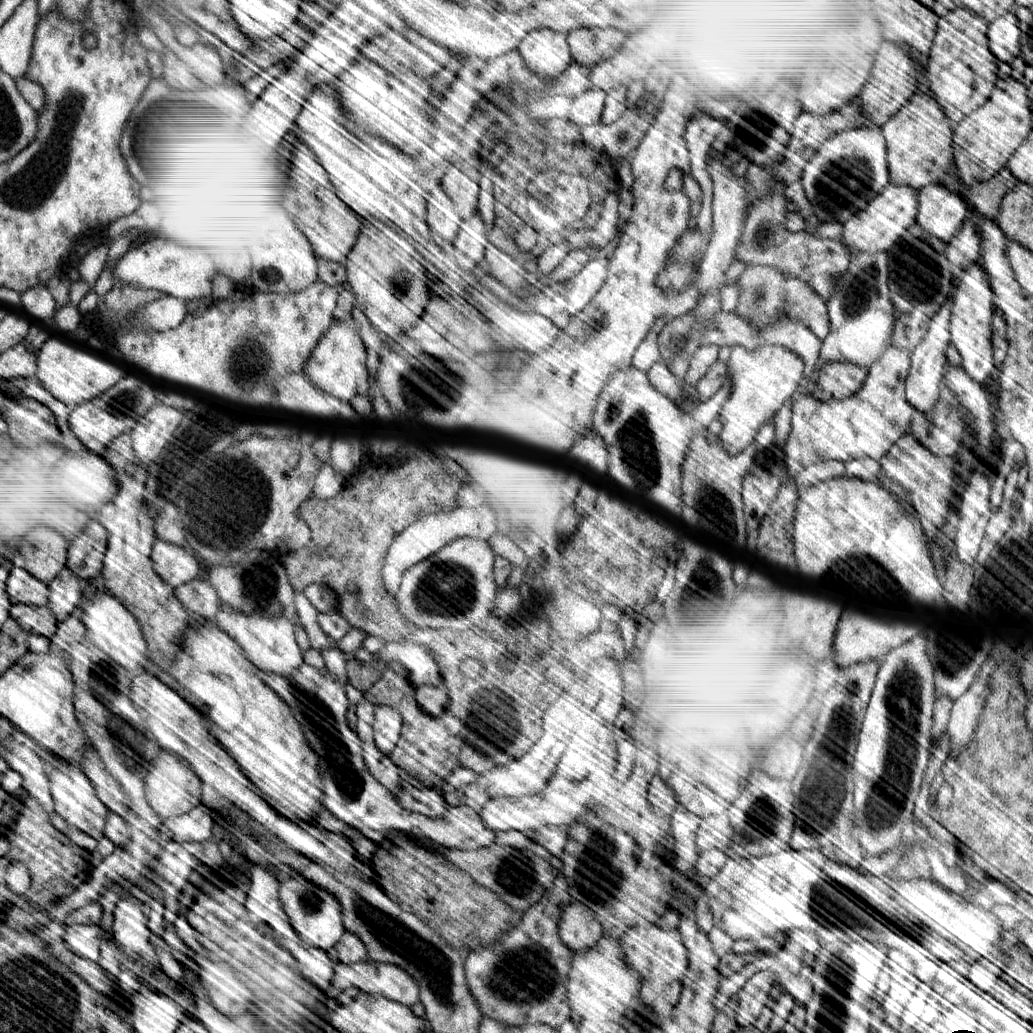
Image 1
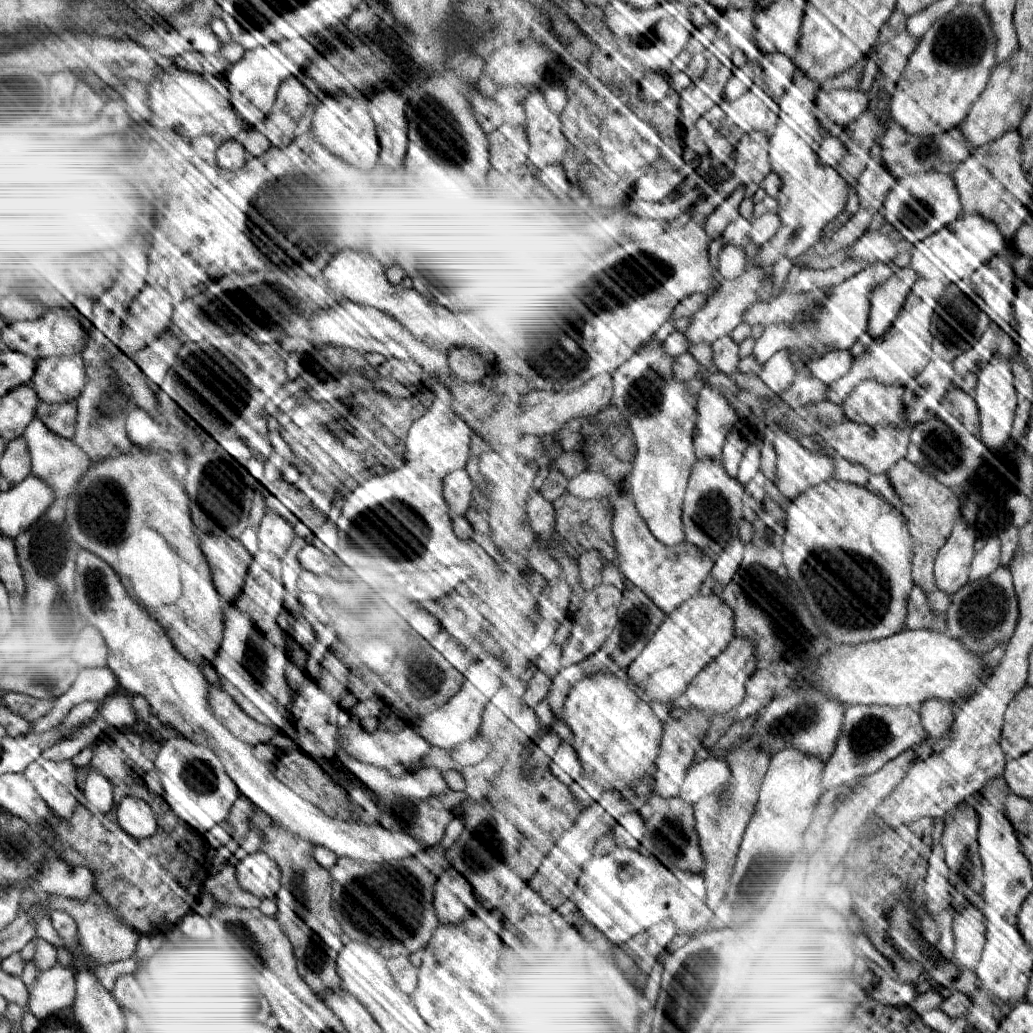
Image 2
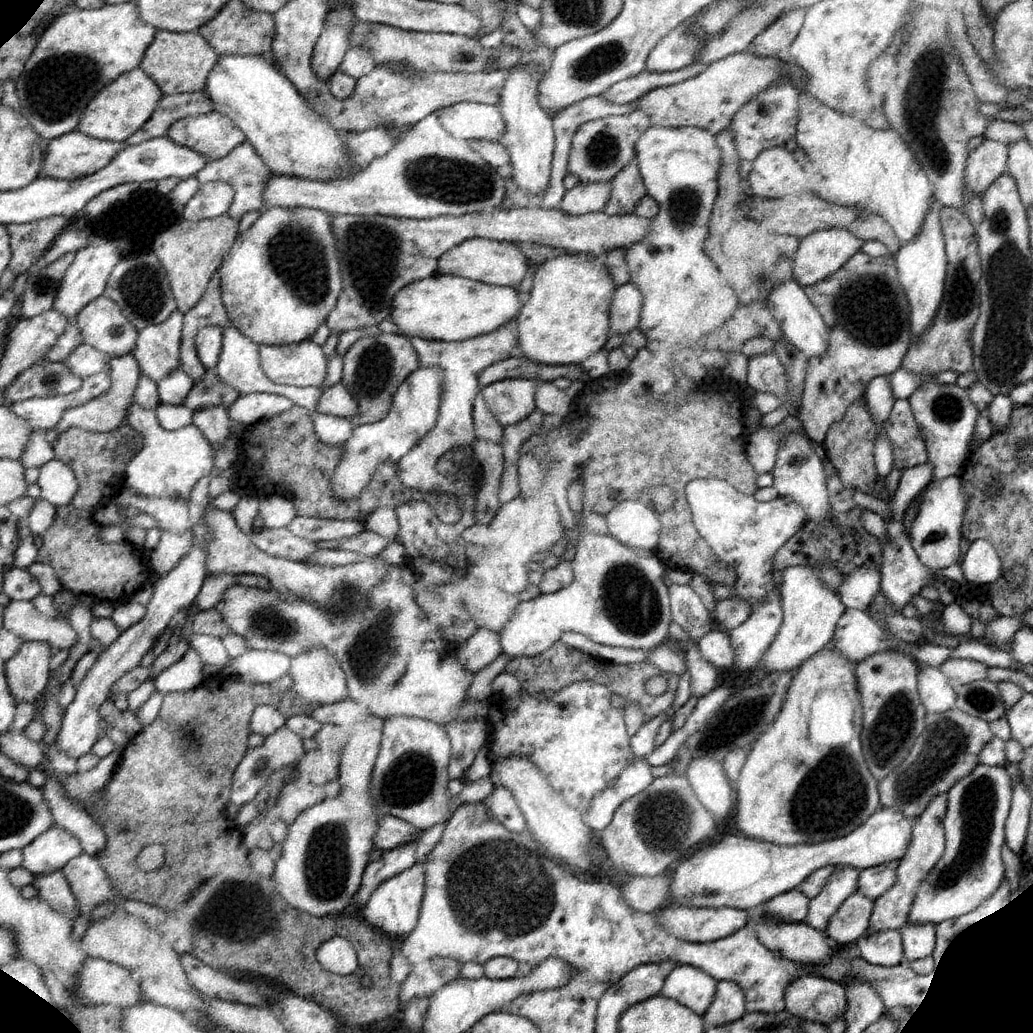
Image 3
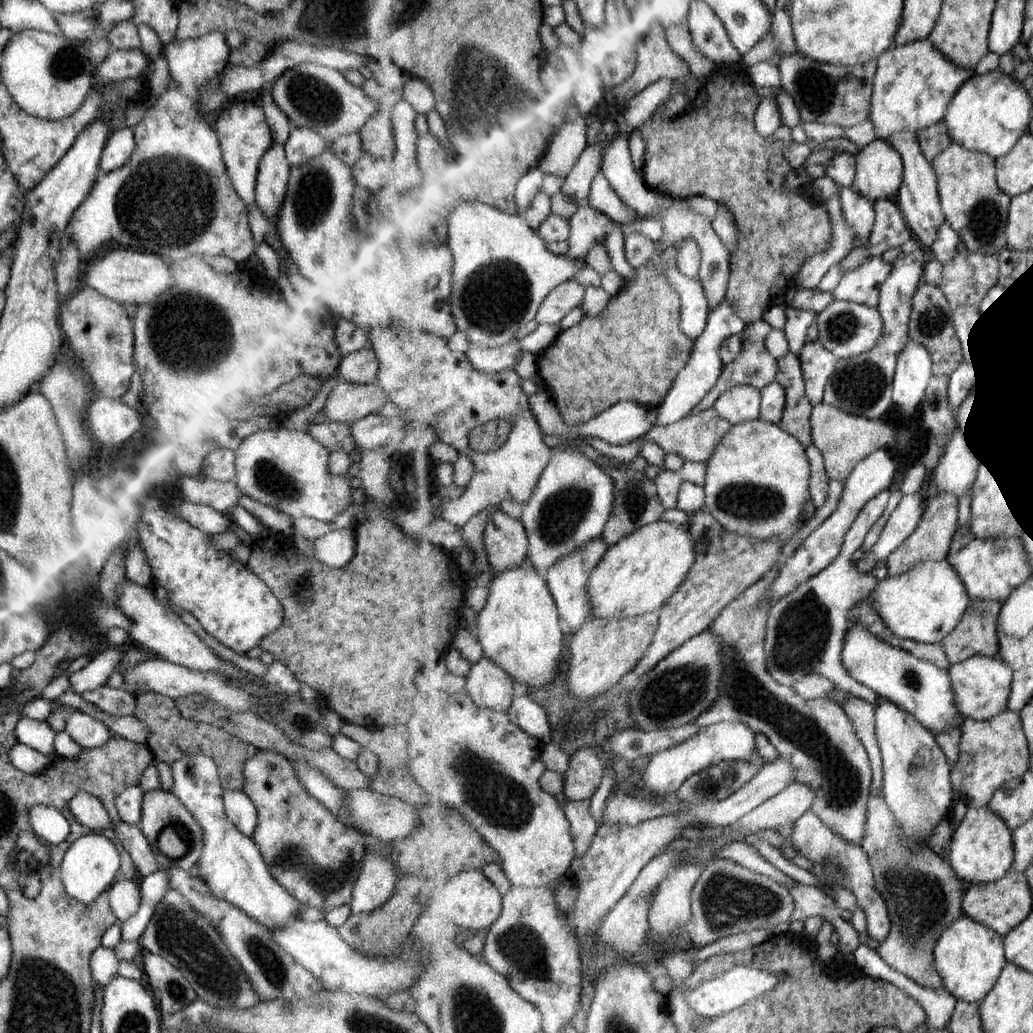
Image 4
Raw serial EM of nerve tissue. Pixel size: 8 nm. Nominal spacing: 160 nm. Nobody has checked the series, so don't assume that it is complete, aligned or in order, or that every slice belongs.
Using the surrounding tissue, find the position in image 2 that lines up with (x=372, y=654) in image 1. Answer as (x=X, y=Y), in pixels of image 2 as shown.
(x=317, y=568)

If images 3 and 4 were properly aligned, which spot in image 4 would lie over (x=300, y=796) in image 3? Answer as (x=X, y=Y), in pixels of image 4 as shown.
(x=378, y=136)

